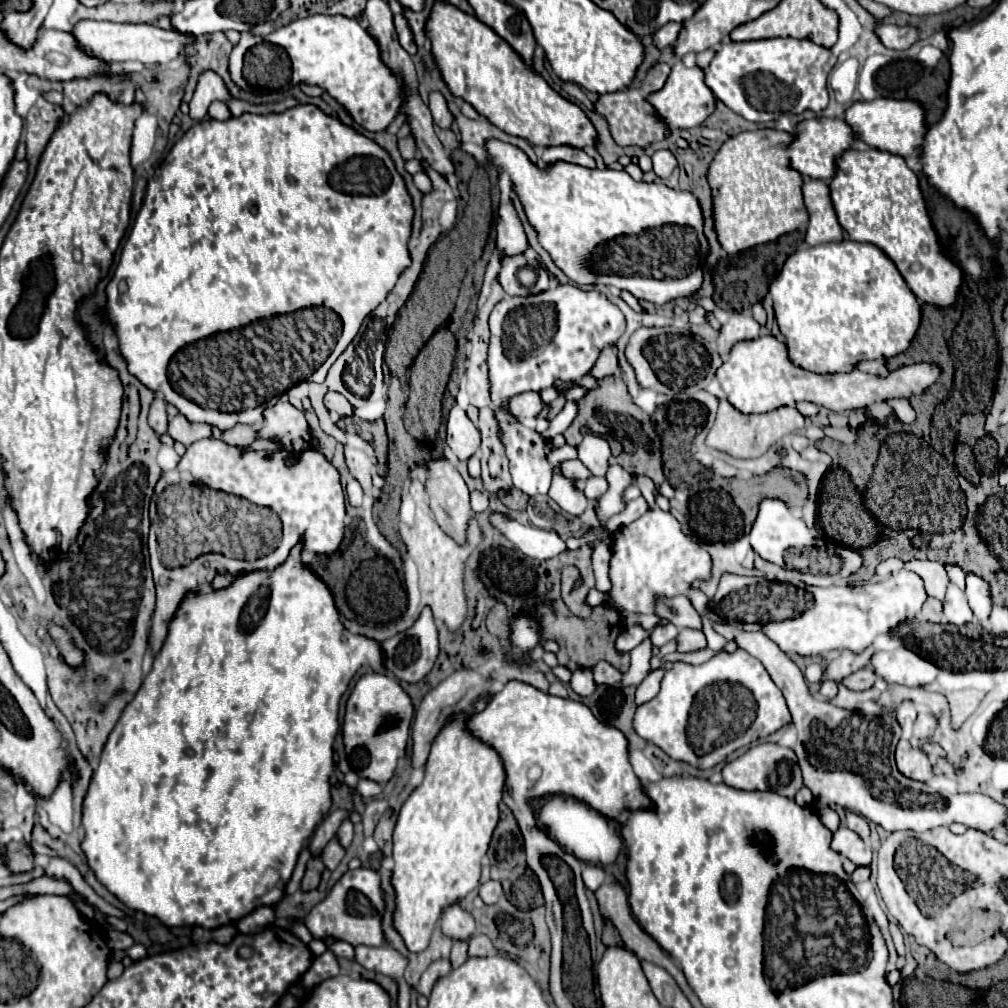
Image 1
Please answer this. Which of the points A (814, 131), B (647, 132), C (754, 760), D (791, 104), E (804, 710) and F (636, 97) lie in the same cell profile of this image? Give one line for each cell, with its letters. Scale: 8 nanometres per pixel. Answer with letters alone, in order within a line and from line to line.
A
B F
C
D
E

